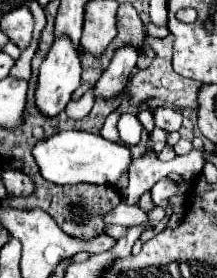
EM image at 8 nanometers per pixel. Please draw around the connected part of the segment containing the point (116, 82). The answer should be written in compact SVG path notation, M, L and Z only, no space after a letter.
M122 47L114 53L110 65L102 71L100 79L94 85L94 97L102 97L102 99L112 99L118 97L120 93L126 91L128 79L132 69L136 67L138 61L138 53L132 47Z

